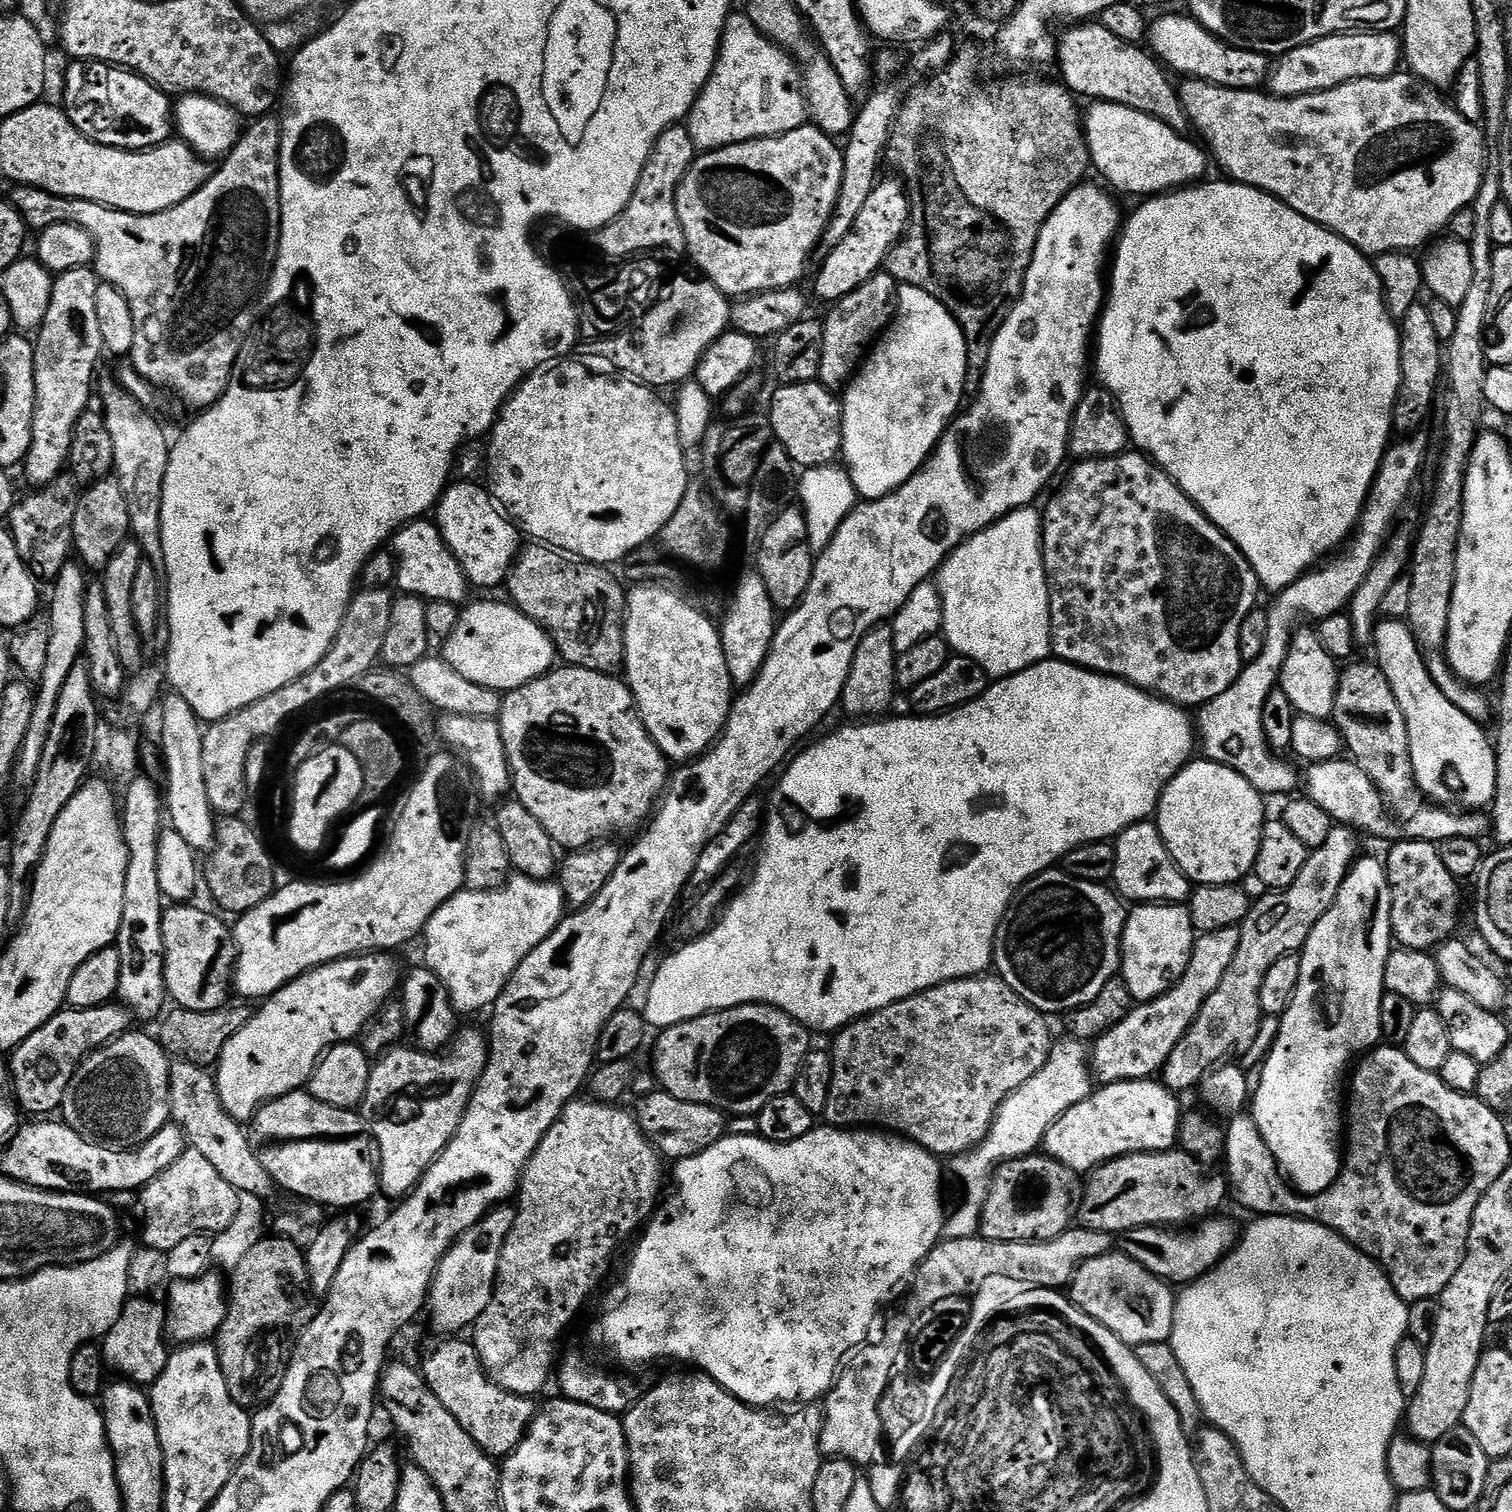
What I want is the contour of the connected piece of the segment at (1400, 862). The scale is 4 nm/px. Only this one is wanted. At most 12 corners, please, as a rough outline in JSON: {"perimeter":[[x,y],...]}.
{"perimeter":[[1430,840],[1386,855],[1401,948],[1453,939],[1461,881]]}

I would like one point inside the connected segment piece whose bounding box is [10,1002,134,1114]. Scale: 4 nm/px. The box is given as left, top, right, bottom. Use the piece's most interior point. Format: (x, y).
(42, 1066)

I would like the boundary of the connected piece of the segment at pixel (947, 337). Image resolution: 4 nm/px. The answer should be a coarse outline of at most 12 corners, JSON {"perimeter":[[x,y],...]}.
{"perimeter":[[899,289],[842,393],[857,497],[898,490],[965,403],[964,331]]}

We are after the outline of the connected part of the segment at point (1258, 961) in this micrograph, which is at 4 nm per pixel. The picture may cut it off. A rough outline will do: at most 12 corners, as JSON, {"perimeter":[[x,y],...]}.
{"perimeter":[[1334,826],[1291,886],[1253,903],[1238,954],[1164,1063],[1193,1091],[1262,1019],[1262,978],[1299,953],[1358,859]]}

